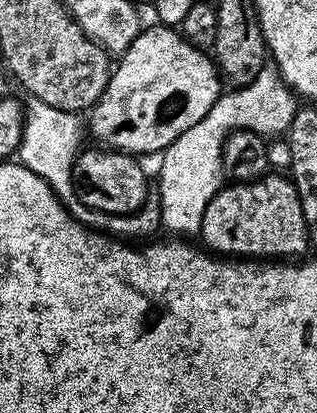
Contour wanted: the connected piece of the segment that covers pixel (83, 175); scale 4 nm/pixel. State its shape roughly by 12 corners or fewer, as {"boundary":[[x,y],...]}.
{"boundary":[[83,148],[78,198],[105,213],[134,213],[152,185],[137,156]]}

